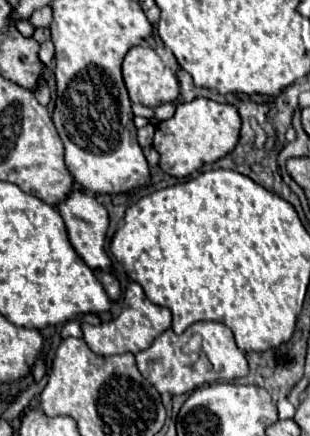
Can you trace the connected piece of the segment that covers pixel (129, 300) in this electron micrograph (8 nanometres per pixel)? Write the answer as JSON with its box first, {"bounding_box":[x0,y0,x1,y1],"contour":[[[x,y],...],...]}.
{"bounding_box":[81,283,171,355],"contour":[[[129,283],[121,299],[121,315],[117,319],[109,323],[99,323],[99,325],[85,323],[81,329],[83,329],[83,339],[91,351],[95,351],[97,355],[119,355],[127,351],[139,353],[147,349],[169,327],[171,327],[171,311],[167,307],[151,303],[145,297],[141,285]]]}

